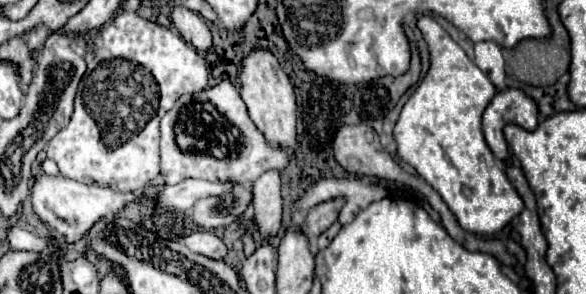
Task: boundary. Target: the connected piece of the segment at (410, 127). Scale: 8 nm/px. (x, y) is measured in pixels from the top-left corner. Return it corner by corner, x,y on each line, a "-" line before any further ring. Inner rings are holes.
421,16
417,20
417,28
421,30
427,46
429,46
429,70
411,98
405,102
399,120
393,128
393,136
397,142
397,154
401,160
411,164
421,178
431,184
449,210
455,214
461,228
473,234
495,234
501,230
513,216
517,216
523,208
521,196
505,176
499,160
493,156
481,132
481,114
489,100
495,96
495,86
489,82
487,74
481,72
461,50
461,46
431,18

